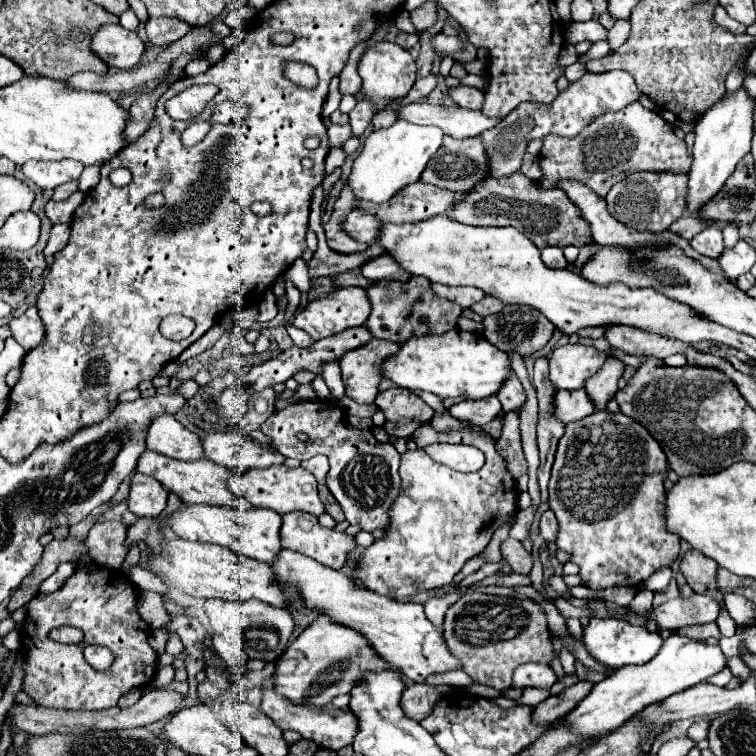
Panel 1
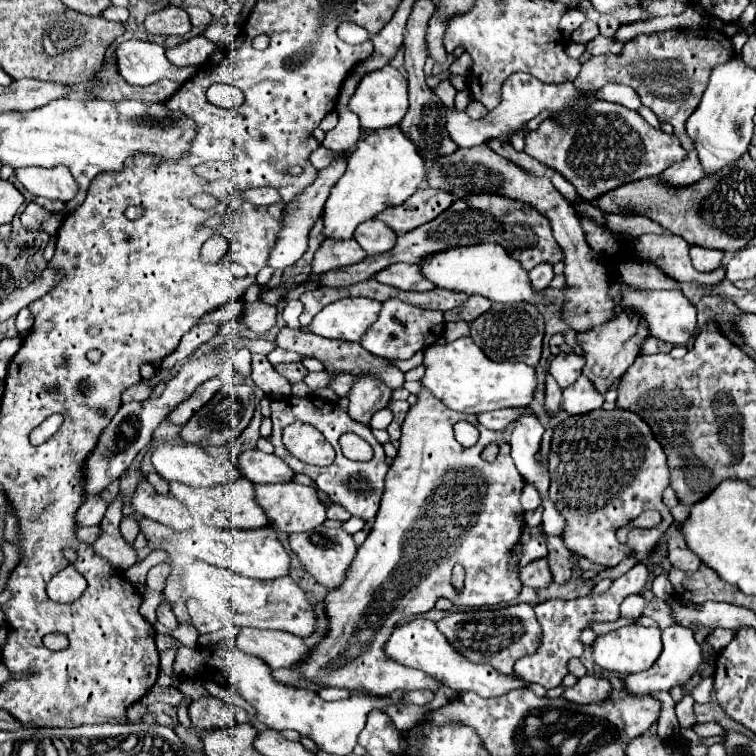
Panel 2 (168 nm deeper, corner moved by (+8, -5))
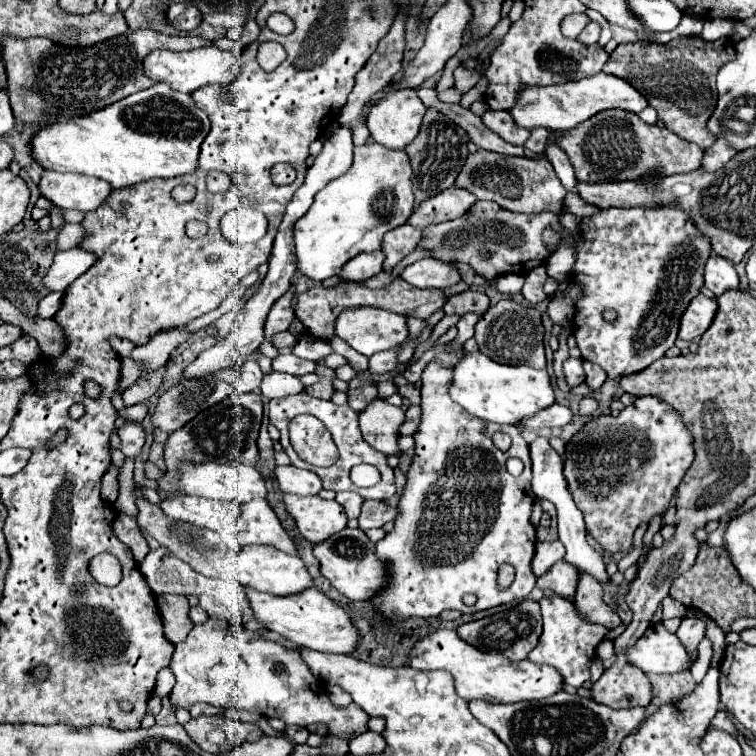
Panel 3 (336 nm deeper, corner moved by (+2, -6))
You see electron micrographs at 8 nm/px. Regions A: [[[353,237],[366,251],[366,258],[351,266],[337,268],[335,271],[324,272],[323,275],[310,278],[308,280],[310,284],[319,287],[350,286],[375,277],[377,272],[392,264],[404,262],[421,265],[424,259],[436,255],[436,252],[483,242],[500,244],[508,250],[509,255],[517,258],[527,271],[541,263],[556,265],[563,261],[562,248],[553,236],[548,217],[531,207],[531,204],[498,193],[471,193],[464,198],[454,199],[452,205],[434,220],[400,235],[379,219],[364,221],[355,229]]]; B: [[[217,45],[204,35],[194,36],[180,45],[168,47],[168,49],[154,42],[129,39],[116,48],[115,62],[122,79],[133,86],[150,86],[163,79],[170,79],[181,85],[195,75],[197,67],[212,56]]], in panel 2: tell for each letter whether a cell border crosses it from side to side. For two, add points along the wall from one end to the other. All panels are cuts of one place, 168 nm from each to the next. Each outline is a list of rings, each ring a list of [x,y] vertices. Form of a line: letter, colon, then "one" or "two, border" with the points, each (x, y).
A: two, border (397, 235), (393, 246), (388, 251), (383, 254), (367, 256)
B: two, border (165, 49), (164, 53), (172, 63), (178, 66), (197, 66)

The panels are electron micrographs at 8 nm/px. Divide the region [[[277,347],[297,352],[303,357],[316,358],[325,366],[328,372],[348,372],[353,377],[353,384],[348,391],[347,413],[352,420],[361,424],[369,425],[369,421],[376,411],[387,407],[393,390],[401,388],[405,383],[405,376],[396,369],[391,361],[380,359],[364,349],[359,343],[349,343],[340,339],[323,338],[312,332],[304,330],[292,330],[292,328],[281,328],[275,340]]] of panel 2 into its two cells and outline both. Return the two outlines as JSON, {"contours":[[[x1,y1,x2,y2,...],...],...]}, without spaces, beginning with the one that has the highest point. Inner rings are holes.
{"contours":[[[281,328,275,340,277,347,297,352,303,357,316,358,325,366,328,372,348,372,350,374,372,374,377,376,381,381,385,382,391,390,401,388,405,383,405,376,400,370,396,369,391,361,380,359,372,355,371,352,364,349,359,343,349,343,340,339,323,338,312,332,304,332,304,330,292,330,292,328]],[[351,374,353,384,348,391,347,413,352,420,369,425,376,411,387,407,392,390,385,382,372,374]]]}

